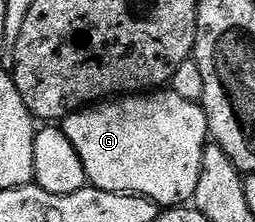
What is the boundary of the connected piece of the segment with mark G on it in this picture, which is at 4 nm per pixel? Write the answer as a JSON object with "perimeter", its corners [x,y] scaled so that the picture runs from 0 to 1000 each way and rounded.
{"perimeter":[[[667,405],[502,423],[282,505],[251,527],[243,572],[259,622],[275,622],[275,658],[290,658],[306,712],[322,712],[357,842],[565,883],[616,928],[722,928],[765,887],[800,671],[824,631],[816,536],[784,468],[729,459],[729,441],[698,441],[698,423]]]}

